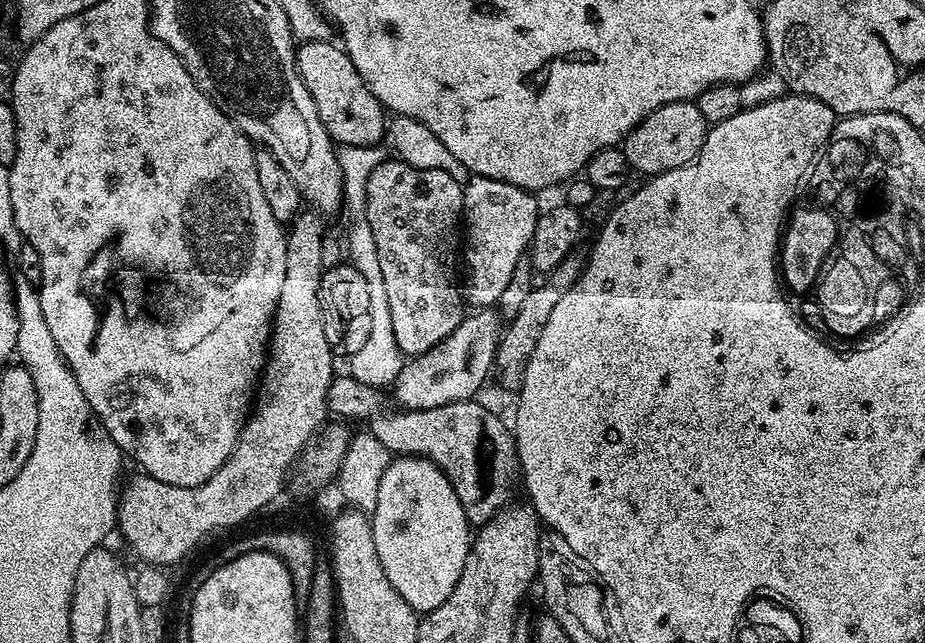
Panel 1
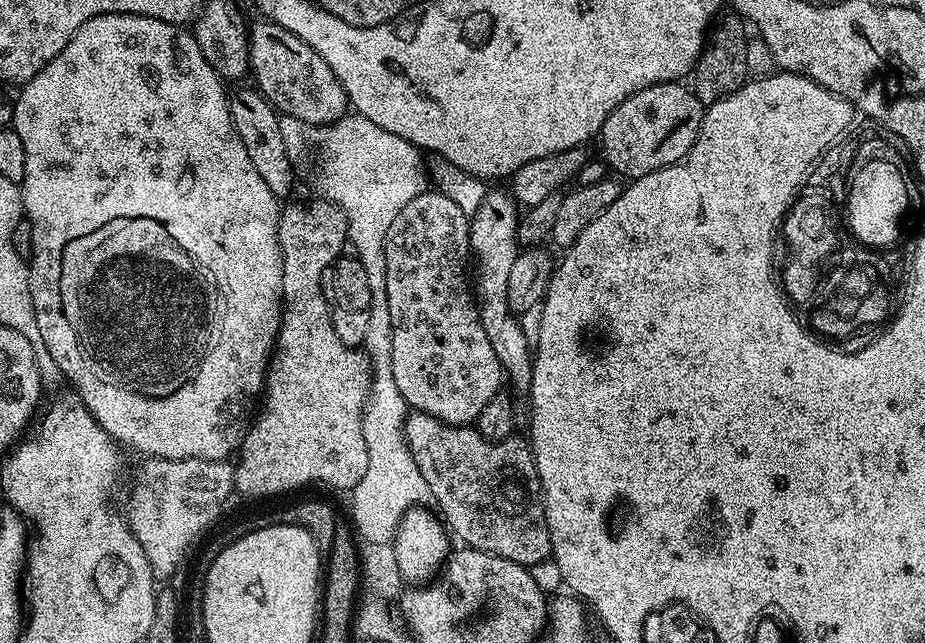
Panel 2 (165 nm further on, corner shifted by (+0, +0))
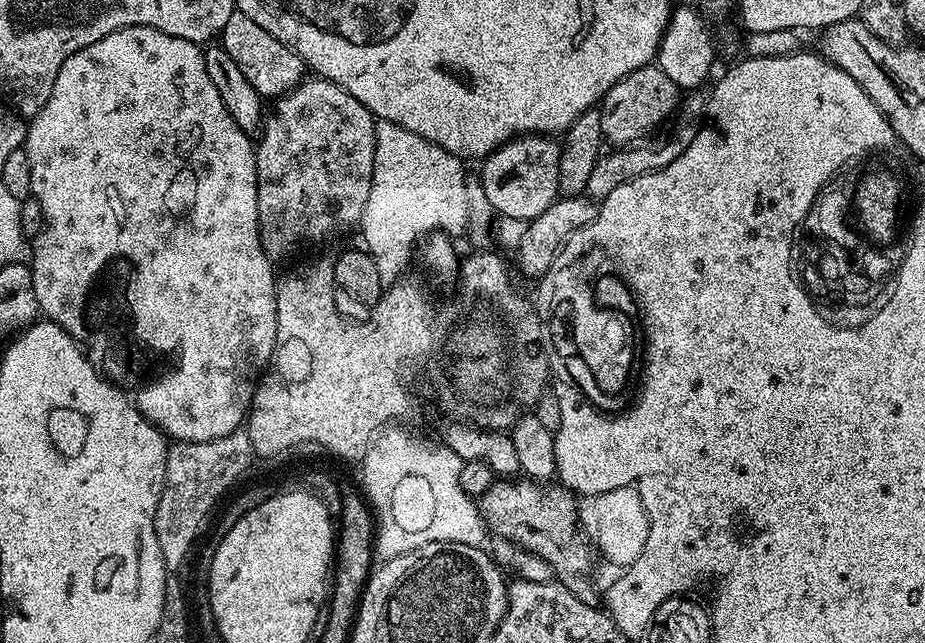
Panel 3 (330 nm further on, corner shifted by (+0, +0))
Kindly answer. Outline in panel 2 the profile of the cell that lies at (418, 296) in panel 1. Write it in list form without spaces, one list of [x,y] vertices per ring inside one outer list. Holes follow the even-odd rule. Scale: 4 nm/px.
[[[426,190],[418,194],[402,210],[398,210],[398,218],[390,222],[390,230],[386,234],[386,306],[390,306],[390,326],[394,330],[394,354],[392,355],[392,369],[394,370],[394,382],[402,398],[408,404],[409,409],[417,412],[425,412],[434,418],[438,418],[444,424],[453,426],[472,426],[482,414],[485,406],[495,396],[501,395],[500,384],[505,383],[504,371],[498,362],[498,354],[494,354],[494,346],[490,346],[490,338],[486,338],[486,330],[482,330],[480,312],[476,308],[473,289],[470,287],[470,227],[469,217],[458,210],[458,205],[450,202],[446,194],[435,190]]]

